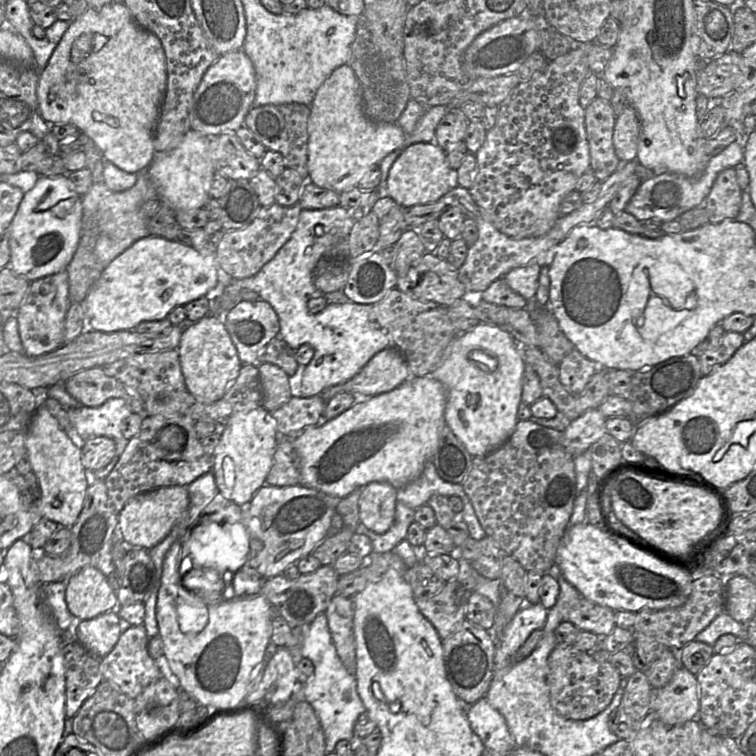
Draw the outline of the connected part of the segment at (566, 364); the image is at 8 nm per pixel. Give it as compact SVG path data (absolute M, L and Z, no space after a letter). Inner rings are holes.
M573 349L558 365L560 382L574 395L582 393L600 366Z

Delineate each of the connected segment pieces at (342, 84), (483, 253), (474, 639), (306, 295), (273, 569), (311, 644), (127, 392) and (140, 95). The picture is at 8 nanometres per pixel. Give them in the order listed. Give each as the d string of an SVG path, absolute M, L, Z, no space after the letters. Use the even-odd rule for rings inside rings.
M345 64L335 69L331 75L325 80L321 87L316 92L316 95L310 105L310 116L308 119L308 178L307 181L312 182L314 185L333 191L337 194L341 194L344 191L350 190L357 186L363 176L373 169L378 167L379 163L390 153L397 149L404 149L404 138L405 134L397 123L375 123L370 121L363 110L361 86L355 75L354 70L349 64Z
M637 161L620 162L620 167L607 179L602 181L602 188L597 199L588 204L583 204L577 210L567 215L561 215L554 226L544 235L523 239L513 239L498 231L487 219L486 213L475 203L469 190L459 185L451 188L438 201L425 205L402 207L390 197L381 197L372 207L372 212L378 220L386 216L393 208L400 208L404 213L405 220L410 229L417 229L424 223L438 219L442 213L450 208L461 211L466 218L475 221L478 228L478 239L469 247L464 264L458 270L459 280L464 284L470 295L481 296L481 294L498 278L505 276L514 268L525 266L537 258L541 253L556 247L569 234L571 229L581 223L589 223L595 220L597 214L613 199L623 183L631 176L637 175L642 181L650 176L650 171L640 165Z
M465 619L451 636L442 641L442 645L446 676L456 696L467 706L485 698L493 677L495 656L490 632Z
M340 206L319 210L301 210L296 229L289 240L280 248L273 259L265 264L256 275L235 280L219 267L218 284L212 292L205 296L217 298L222 293L229 294L229 296L237 296L243 289L253 291L259 295L258 300L269 303L274 309L280 324L279 337L284 340L291 349L296 351L303 344L309 344L313 347L314 355L303 372L300 398L310 398L322 393L322 391L327 388L345 383L353 378L376 353L391 345L390 337L377 321L375 305L356 304L346 300L337 303L329 303L318 314L311 314L307 308L309 300L319 298L323 295L313 283L313 272L317 263L340 241L349 238L349 234L355 222L356 221L349 215L347 210ZM317 226L322 228L324 232L322 236L315 235L315 228Z
M265 484L262 486L252 500L243 506L241 518L250 539L256 538L263 544L262 550L248 559L251 568L255 569L261 578L269 579L281 575L288 566L295 565L297 567L297 562L311 555L314 548L327 537L339 500L319 490L301 485L276 487Z
M320 613L310 624L308 634L303 640L301 654L314 665L312 678L306 684L300 685L301 696L312 706L319 719L324 733L326 754L335 753L338 741L354 740L354 725L366 709L357 692L355 675L347 671L337 654L325 613Z
M101 367L80 371L65 381L64 385L79 406L98 407L109 399L121 398L133 413L147 417L145 403L139 393L108 376Z
M110 2L100 8L89 7L82 15L72 19L46 66L44 69L39 69L39 72L36 94L39 114L44 120L54 124L73 124L79 131L84 132L93 140L106 161L113 163L119 169L127 173L140 174L151 164L154 157L155 131L167 86L166 57L159 38L154 33L138 25L124 2Z

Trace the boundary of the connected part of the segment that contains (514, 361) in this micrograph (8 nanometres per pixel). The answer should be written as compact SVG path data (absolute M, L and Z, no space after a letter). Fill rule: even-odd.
M479 323L474 328L458 334L445 352L445 360L430 375L441 382L446 389L446 405L444 420L456 437L463 443L473 457L484 457L499 448L515 430L518 407L522 401L522 383L525 369L525 359L520 345L504 328L497 325ZM481 350L497 358L498 367L493 372L482 370L469 359L472 351Z

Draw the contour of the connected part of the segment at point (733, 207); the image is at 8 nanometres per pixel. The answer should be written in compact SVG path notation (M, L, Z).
M735 168L722 170L716 177L703 207L713 224L736 219L742 202L742 190L737 182Z

